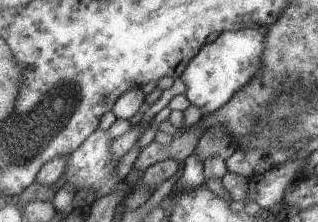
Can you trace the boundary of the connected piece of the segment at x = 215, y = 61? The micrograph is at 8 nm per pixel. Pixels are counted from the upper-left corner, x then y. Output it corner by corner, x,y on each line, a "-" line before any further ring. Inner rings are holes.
265,29
222,32
216,41
202,47
183,69
180,79
188,87
185,95
192,105
200,109
203,116
224,107
254,79
264,59
262,53
266,49
266,33
268,31

